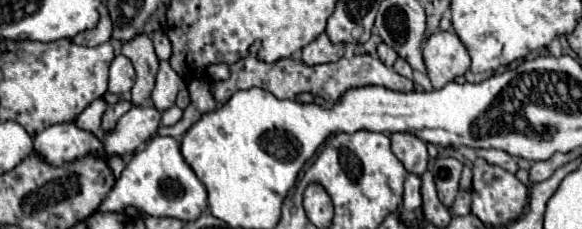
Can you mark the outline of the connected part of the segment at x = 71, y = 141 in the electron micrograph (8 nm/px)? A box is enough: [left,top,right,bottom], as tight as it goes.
[34,123,106,163]

